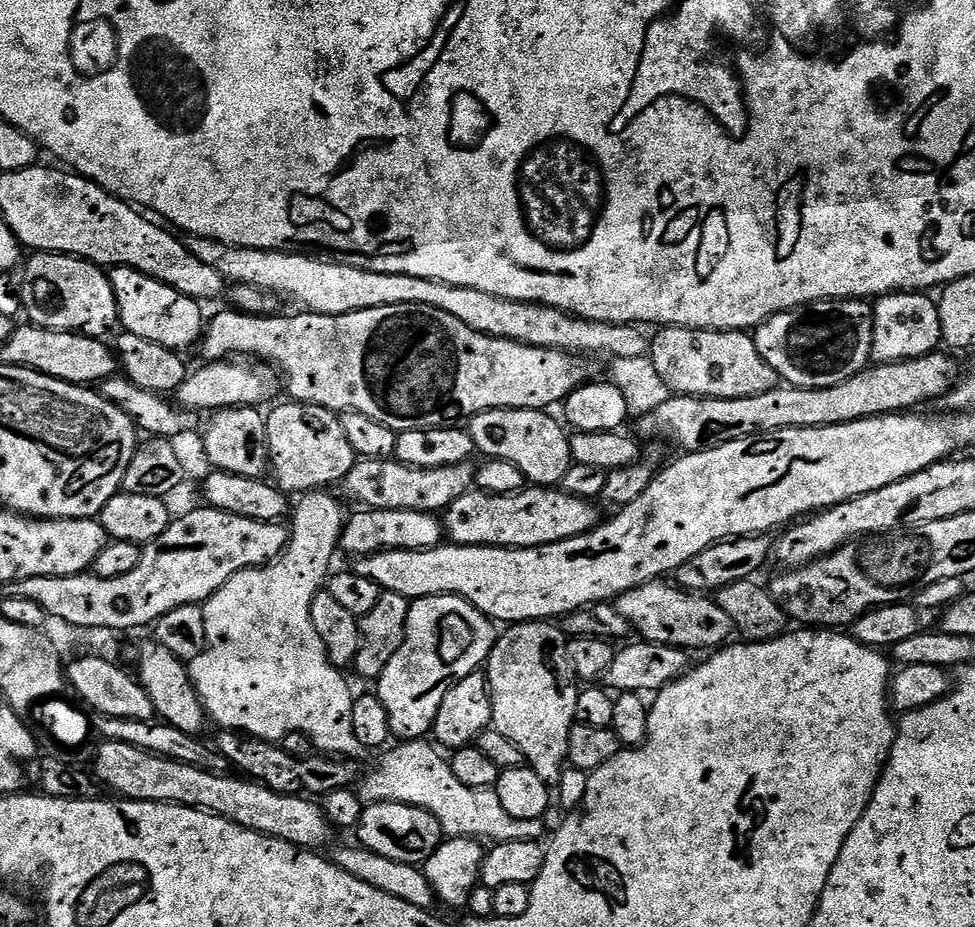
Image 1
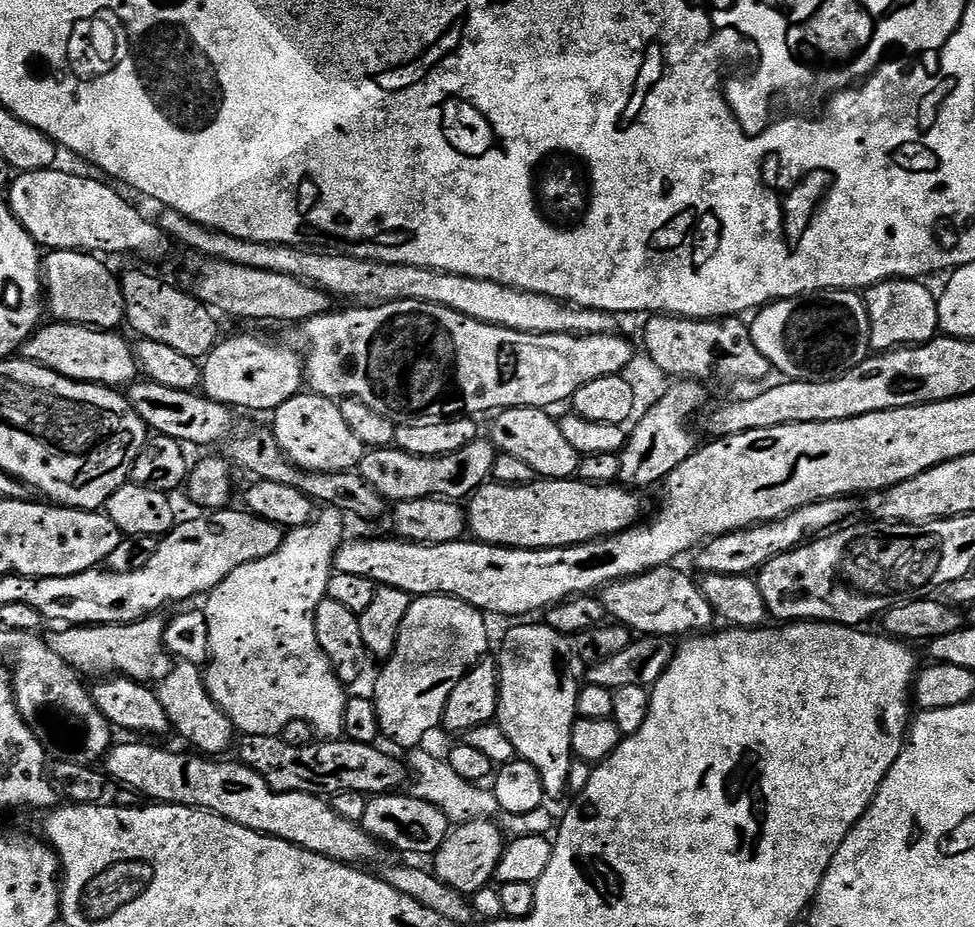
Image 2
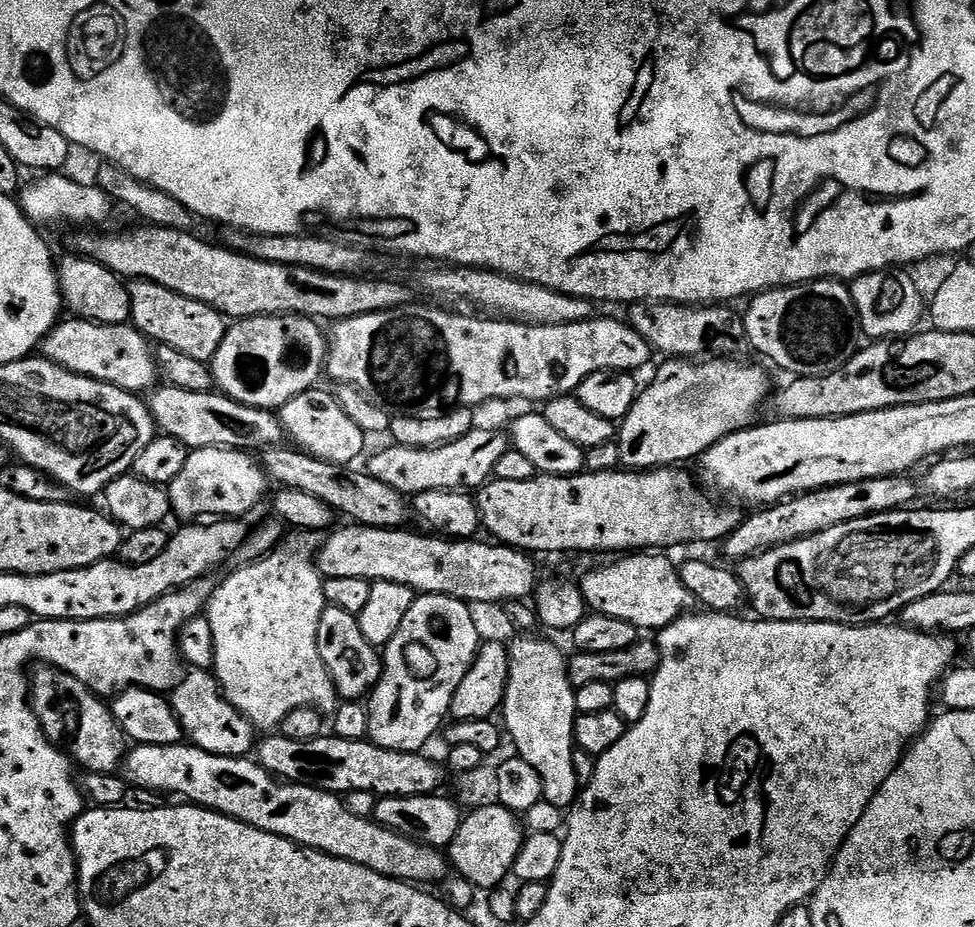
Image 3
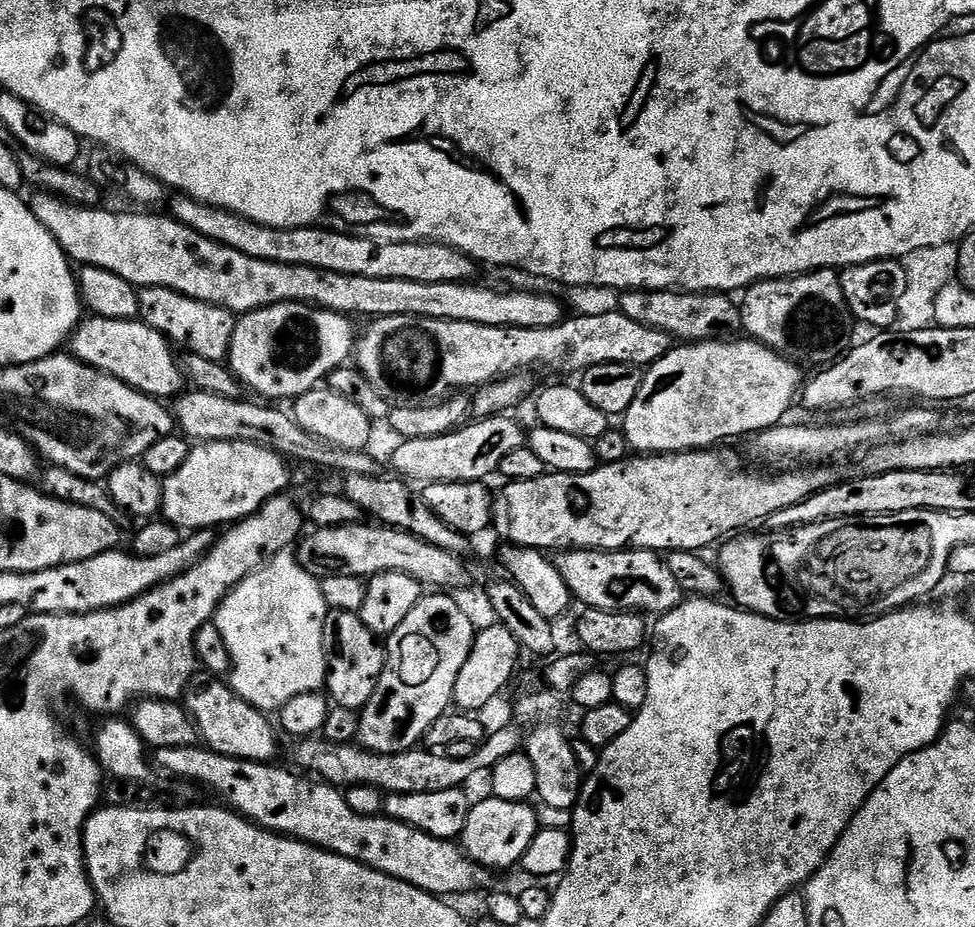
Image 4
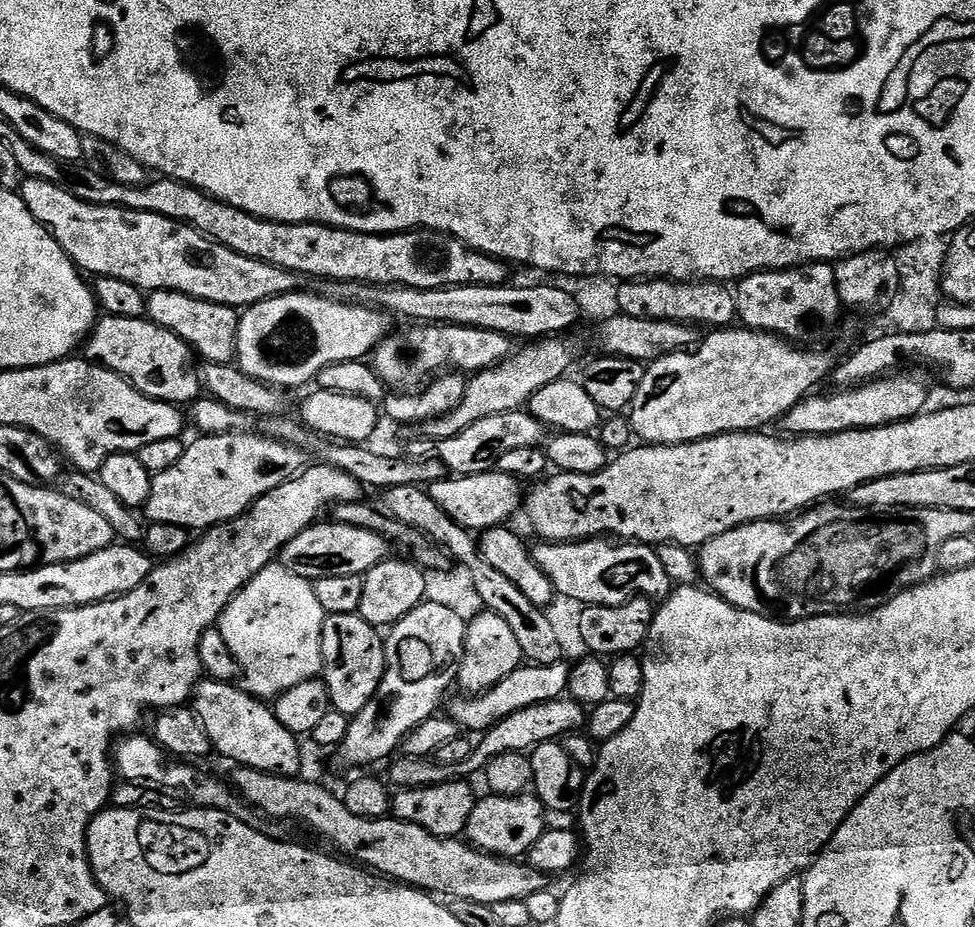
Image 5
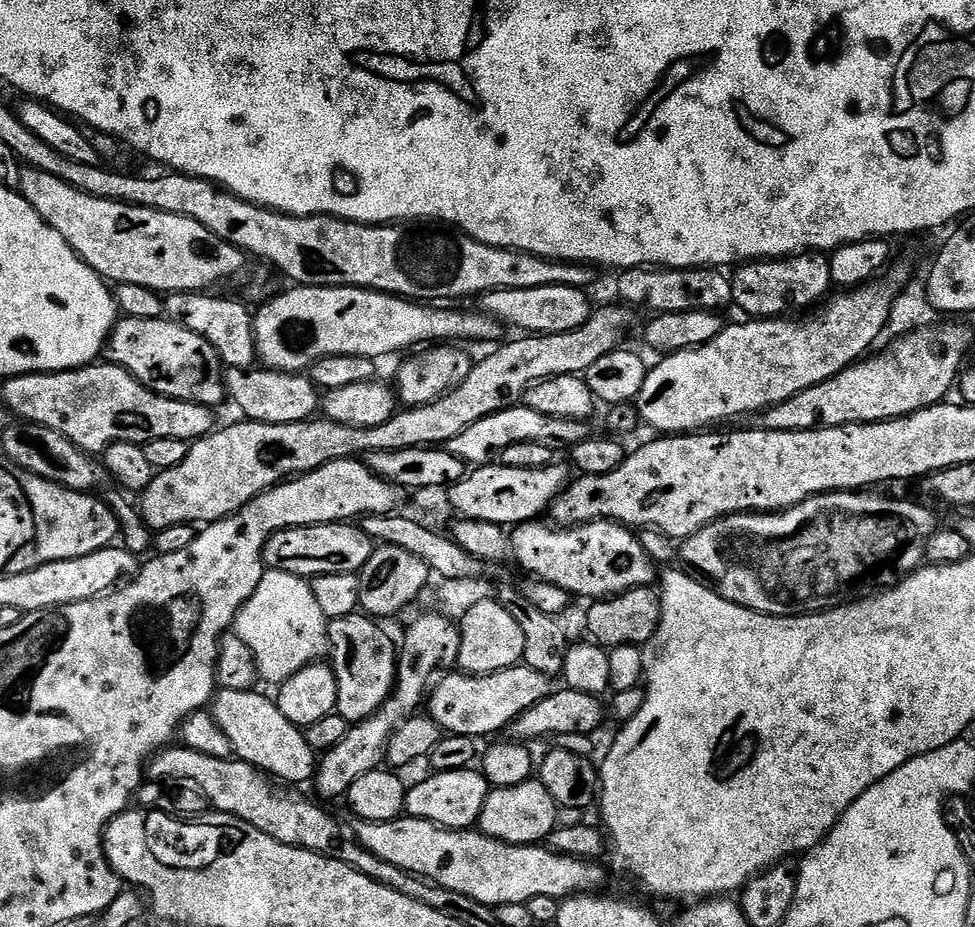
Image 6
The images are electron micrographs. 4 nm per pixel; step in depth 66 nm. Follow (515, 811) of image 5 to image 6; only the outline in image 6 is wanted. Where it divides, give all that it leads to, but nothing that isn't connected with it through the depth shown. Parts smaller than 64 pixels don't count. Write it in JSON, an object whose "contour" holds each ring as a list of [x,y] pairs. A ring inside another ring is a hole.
{"contour":[[[538,778],[518,786],[492,788],[478,821],[479,831],[484,835],[507,844],[540,844],[547,841],[557,827],[558,805],[550,796],[550,790]]]}

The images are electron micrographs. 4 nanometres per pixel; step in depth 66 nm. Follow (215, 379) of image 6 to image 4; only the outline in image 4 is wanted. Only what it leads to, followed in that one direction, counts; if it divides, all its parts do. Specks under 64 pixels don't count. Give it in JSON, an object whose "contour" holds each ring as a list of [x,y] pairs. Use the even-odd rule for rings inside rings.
{"contour":[[[89,315],[76,325],[70,337],[70,352],[76,359],[118,378],[134,390],[161,402],[179,397],[186,388],[186,377],[173,345],[149,324],[135,320],[115,320]]]}

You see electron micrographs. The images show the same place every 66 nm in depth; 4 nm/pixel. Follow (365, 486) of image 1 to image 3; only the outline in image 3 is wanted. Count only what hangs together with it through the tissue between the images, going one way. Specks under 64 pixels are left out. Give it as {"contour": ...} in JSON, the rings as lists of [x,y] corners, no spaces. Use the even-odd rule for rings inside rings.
{"contour":[[[476,426],[470,434],[437,448],[415,448],[393,443],[389,443],[387,447],[374,453],[372,457],[367,457],[369,460],[366,470],[371,476],[378,478],[378,482],[392,486],[403,496],[414,498],[430,490],[459,492],[479,489],[493,479],[498,458],[508,452],[510,440],[496,428]]]}

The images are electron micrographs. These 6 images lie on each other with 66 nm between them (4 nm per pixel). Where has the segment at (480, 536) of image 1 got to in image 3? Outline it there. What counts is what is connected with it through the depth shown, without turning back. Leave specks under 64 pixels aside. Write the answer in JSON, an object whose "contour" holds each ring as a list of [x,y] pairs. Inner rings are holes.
{"contour":[[[673,466],[670,468],[654,468],[651,470],[617,470],[615,472],[590,472],[585,471],[583,474],[578,476],[550,476],[547,474],[537,474],[534,478],[530,478],[526,482],[502,482],[501,480],[497,480],[495,478],[488,481],[487,484],[483,485],[479,489],[478,495],[475,497],[476,501],[476,509],[480,512],[480,522],[483,528],[483,531],[486,533],[489,532],[489,537],[495,538],[501,545],[514,548],[517,550],[523,550],[529,554],[537,554],[536,552],[616,552],[612,554],[620,554],[623,553],[625,550],[664,550],[664,547],[667,544],[688,544],[691,540],[716,540],[716,542],[723,541],[724,537],[730,535],[733,530],[739,526],[740,521],[742,519],[742,512],[739,507],[736,508],[715,508],[712,505],[713,497],[711,495],[703,496],[702,493],[696,489],[696,484],[692,481],[692,476],[688,472],[683,472],[685,469],[680,466]]]}

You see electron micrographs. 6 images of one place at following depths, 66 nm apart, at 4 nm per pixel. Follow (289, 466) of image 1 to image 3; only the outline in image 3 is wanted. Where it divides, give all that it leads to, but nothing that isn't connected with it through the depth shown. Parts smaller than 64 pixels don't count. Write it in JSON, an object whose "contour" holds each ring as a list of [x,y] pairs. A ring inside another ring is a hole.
{"contour":[[[323,387],[309,388],[308,391],[290,398],[286,406],[279,409],[278,415],[287,439],[301,452],[309,452],[314,458],[331,464],[351,465],[360,455],[363,457],[366,434],[358,430],[358,422],[338,406],[331,391],[323,392]]]}

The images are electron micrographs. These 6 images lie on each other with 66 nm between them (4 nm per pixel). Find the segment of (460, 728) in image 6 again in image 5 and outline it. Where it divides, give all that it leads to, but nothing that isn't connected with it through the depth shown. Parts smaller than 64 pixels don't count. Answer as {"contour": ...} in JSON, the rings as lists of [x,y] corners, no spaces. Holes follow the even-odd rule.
{"contour":[[[561,662],[558,664],[537,664],[535,666],[521,666],[514,670],[502,682],[498,682],[492,689],[483,694],[464,694],[452,704],[450,715],[455,724],[461,729],[468,728],[475,734],[483,733],[485,730],[498,723],[502,718],[522,710],[526,706],[541,704],[547,700],[559,700],[568,690],[569,665]]]}

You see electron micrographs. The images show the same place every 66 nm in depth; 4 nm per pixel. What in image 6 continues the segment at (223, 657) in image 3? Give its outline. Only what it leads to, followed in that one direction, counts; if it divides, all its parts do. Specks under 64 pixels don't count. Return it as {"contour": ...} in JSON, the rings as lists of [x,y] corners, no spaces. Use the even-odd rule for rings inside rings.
{"contour":[[[268,570],[265,571],[262,582],[258,582],[258,590],[254,590],[254,594],[236,615],[234,631],[236,636],[250,648],[250,654],[254,654],[259,679],[269,680],[273,686],[279,686],[304,667],[317,663],[323,657],[320,655],[323,652],[325,655],[329,651],[329,623],[328,617],[322,614],[322,606],[318,606],[318,601],[314,598],[311,583],[305,577]]]}

